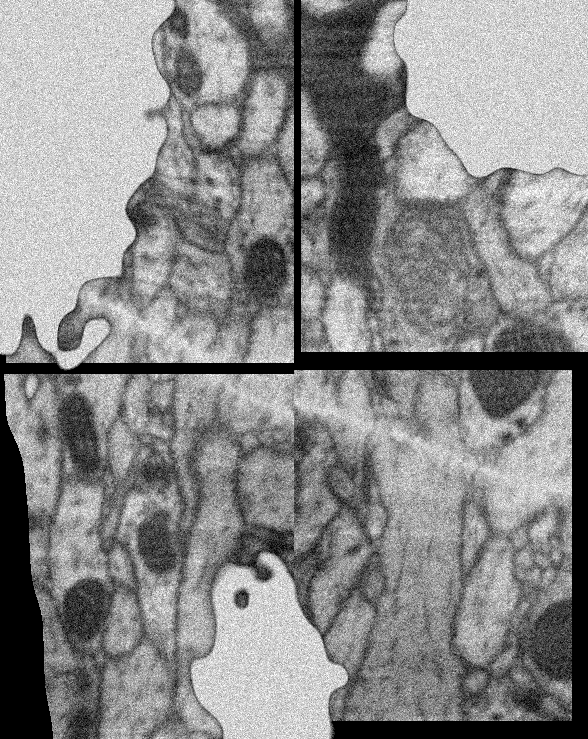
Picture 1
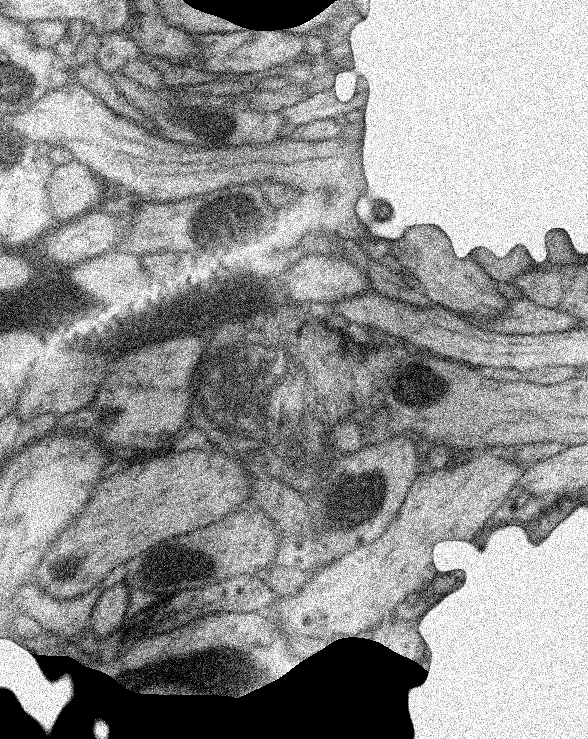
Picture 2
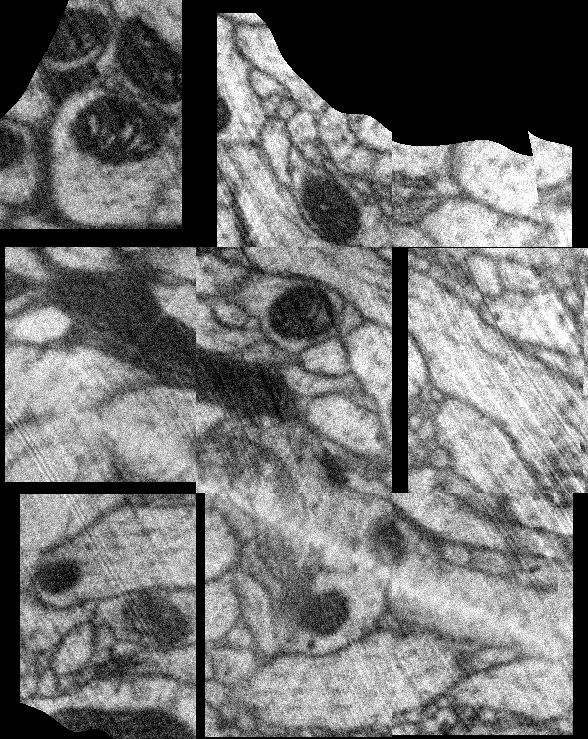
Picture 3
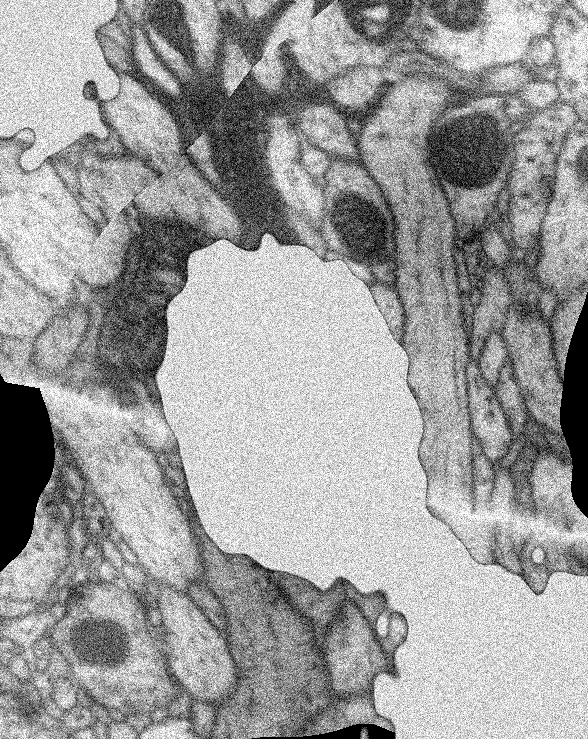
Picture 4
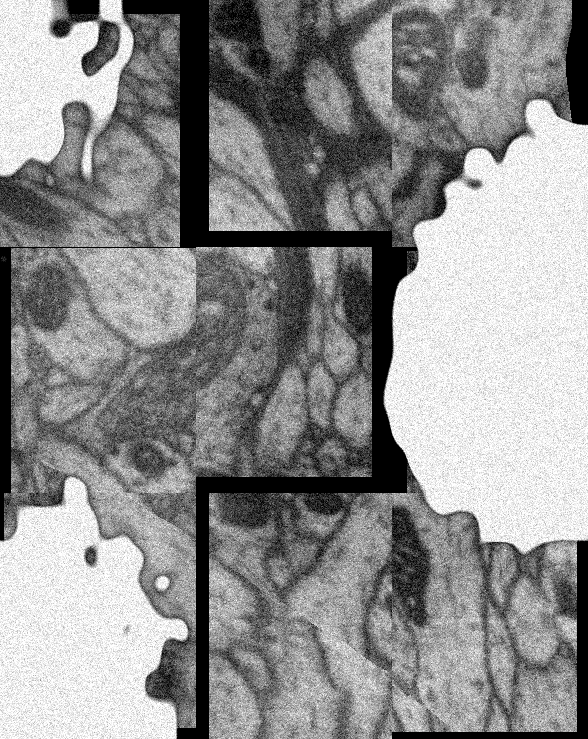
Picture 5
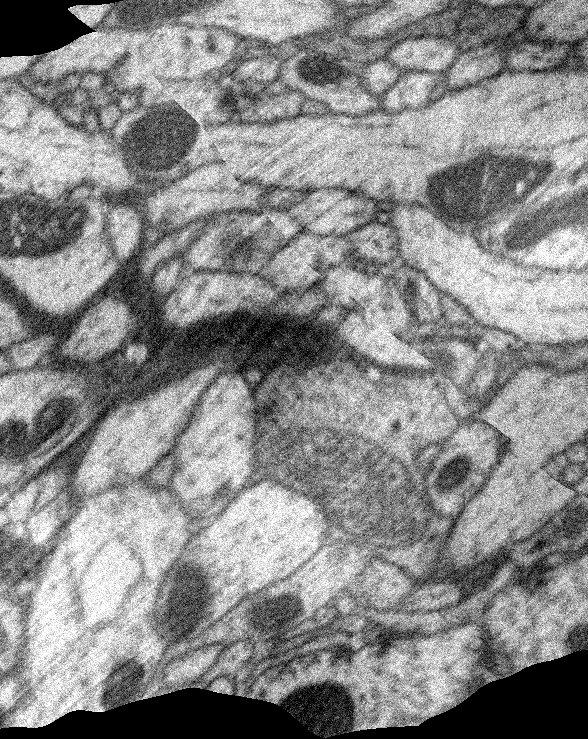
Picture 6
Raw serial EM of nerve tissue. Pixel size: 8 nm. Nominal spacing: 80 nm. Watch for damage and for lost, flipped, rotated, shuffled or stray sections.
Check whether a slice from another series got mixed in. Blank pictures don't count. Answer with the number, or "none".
none

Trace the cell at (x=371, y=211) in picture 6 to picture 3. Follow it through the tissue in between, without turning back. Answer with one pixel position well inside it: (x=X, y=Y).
(x=382, y=360)

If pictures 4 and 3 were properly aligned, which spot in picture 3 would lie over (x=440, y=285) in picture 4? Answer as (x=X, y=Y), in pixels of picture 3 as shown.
(x=412, y=288)

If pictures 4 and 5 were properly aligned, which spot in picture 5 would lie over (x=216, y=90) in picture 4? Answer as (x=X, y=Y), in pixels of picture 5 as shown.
(x=291, y=76)

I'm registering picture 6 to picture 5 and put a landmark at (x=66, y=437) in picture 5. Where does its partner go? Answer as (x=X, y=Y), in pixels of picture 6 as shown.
(x=418, y=565)

